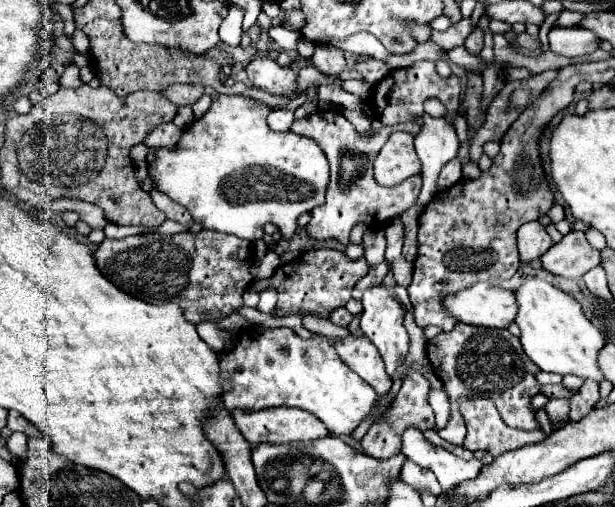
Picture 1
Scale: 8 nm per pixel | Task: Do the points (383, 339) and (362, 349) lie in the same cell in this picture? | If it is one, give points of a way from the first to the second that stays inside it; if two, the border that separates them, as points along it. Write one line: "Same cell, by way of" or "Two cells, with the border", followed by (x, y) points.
Two cells, with the border (364, 335), (377, 347), (380, 357), (383, 359), (383, 362), (385, 363), (386, 371), (389, 373), (389, 376), (392, 377)

